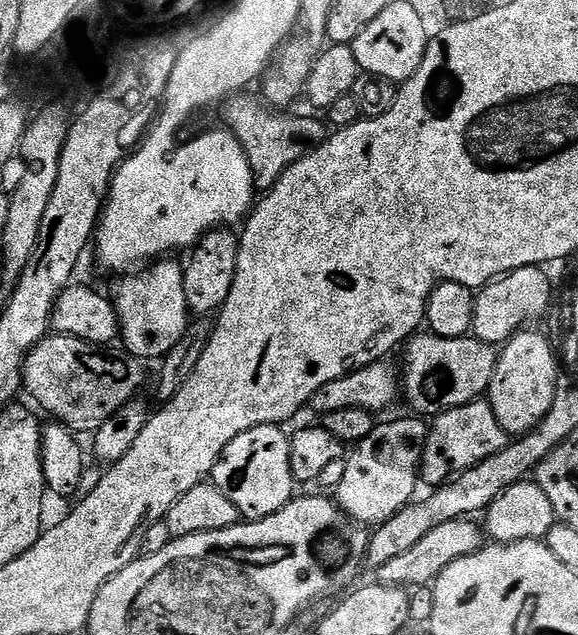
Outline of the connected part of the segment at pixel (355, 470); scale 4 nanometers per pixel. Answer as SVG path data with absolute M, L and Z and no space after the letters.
M421 418L394 419L391 423L379 422L364 437L364 441L353 444L354 451L345 456L346 468L340 485L336 488L336 502L340 510L359 525L373 529L388 521L404 509L415 498L414 490L420 487L420 468L422 466L422 450L426 444L427 424Z

